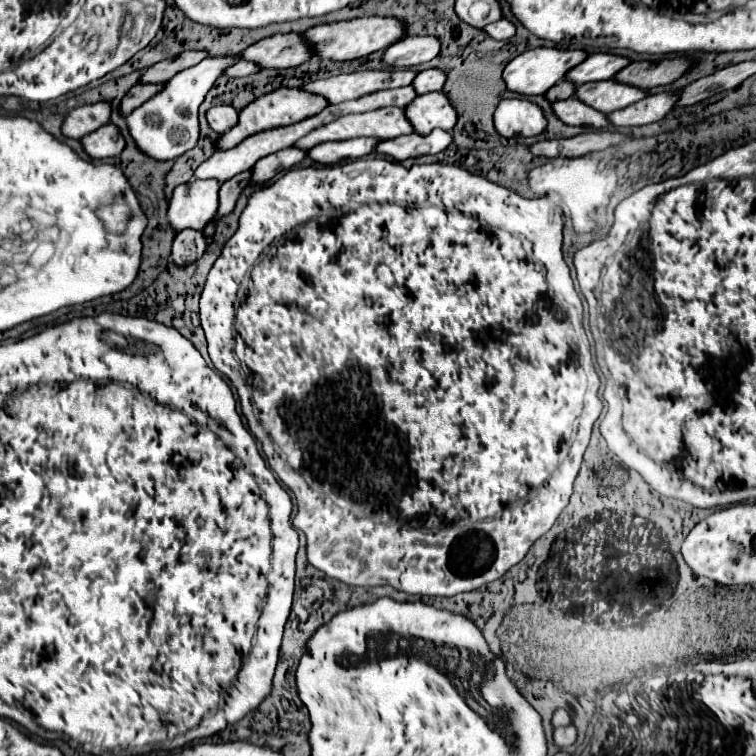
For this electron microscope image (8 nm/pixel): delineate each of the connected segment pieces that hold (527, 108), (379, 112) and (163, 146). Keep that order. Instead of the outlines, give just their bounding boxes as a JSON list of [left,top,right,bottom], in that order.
[[493,99,547,137],[293,107,411,149],[127,55,239,161]]

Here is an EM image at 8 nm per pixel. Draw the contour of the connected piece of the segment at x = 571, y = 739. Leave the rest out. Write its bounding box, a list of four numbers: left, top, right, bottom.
[553,725,577,747]

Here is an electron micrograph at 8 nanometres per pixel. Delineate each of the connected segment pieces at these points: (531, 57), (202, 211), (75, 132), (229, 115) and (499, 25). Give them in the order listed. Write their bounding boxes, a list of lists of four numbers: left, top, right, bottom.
[[503,47,587,95],[167,181,217,233],[61,103,111,139],[207,107,237,133],[483,19,515,41]]

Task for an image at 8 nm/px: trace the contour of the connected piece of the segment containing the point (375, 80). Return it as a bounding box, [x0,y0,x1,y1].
[301,69,415,103]

